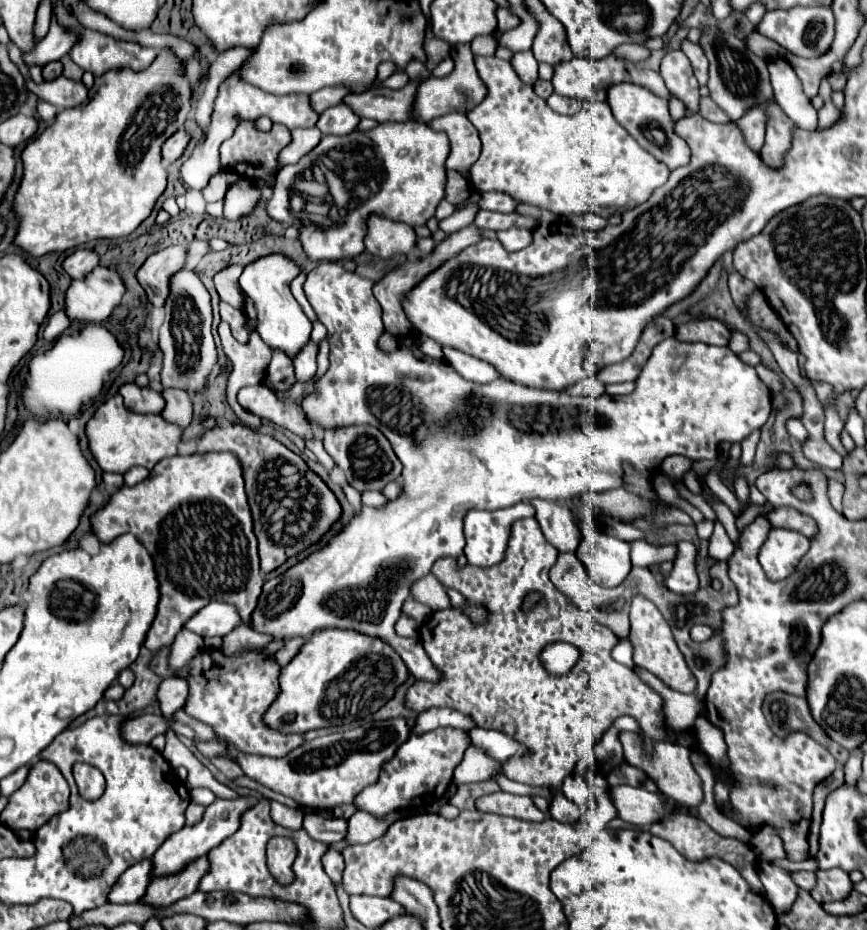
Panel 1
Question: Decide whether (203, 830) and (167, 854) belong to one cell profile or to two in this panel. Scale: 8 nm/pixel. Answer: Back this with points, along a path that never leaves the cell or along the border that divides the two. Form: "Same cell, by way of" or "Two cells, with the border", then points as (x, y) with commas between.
Same cell, by way of (177, 840)

